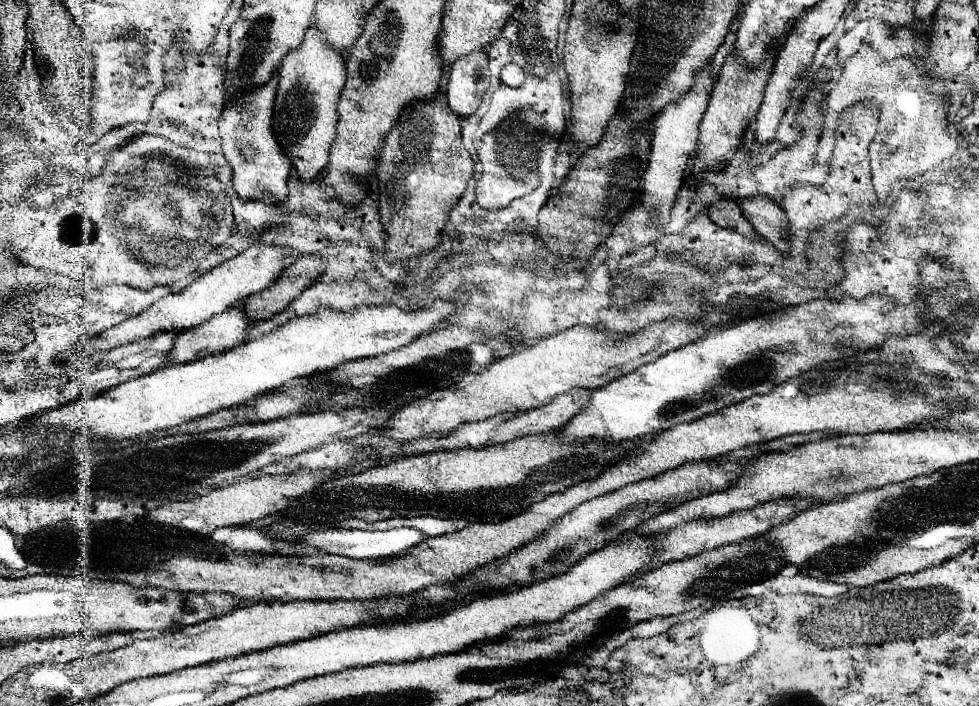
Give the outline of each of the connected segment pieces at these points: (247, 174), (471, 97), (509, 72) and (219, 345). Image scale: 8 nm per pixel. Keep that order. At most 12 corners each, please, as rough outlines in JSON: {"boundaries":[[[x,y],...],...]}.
{"boundaries":[[[278,72],[230,102],[222,150],[240,200],[286,202],[292,164],[276,144]],[[484,52],[460,58],[448,76],[448,106],[468,118],[490,86]],[[516,64],[502,68],[500,80],[508,86],[524,82],[524,70]],[[242,304],[176,338],[166,354],[186,364],[246,342]]]}

